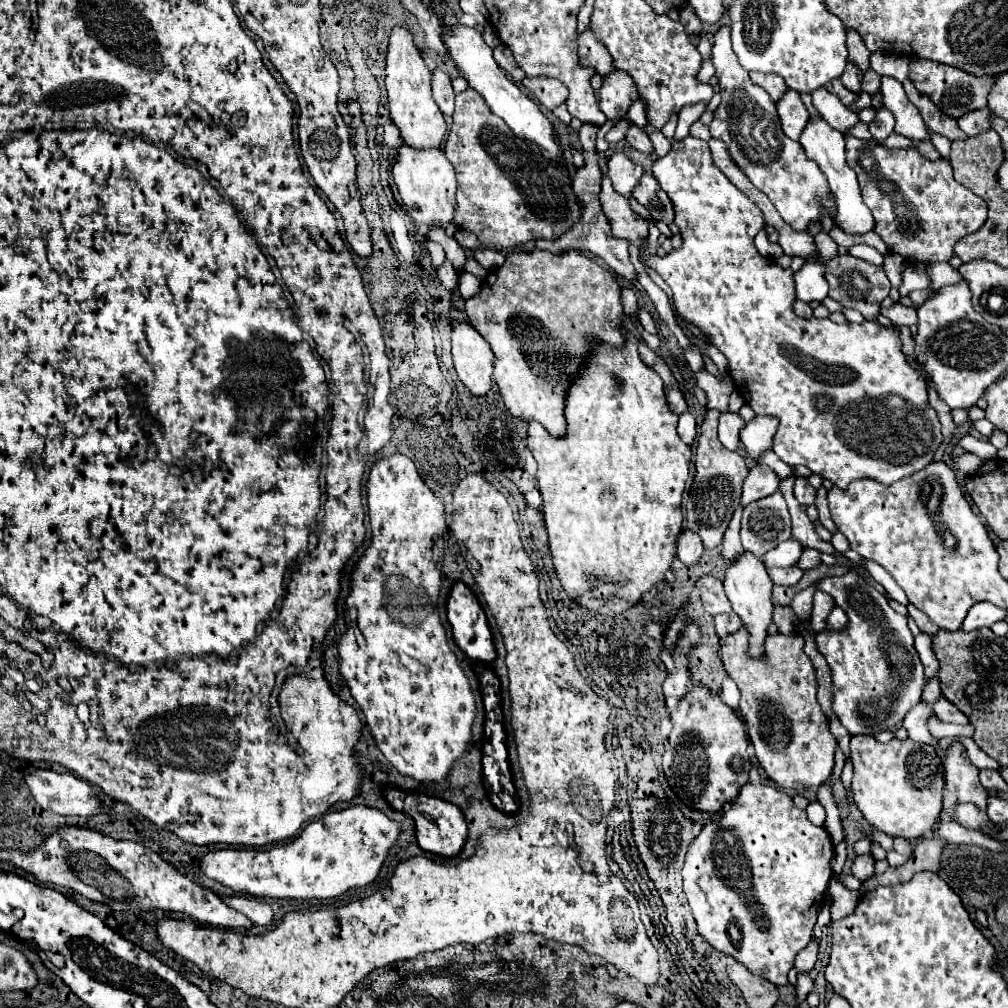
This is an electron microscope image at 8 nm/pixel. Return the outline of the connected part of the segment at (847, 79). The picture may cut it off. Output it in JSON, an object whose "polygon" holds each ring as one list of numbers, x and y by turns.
{"polygon":[[848,61,848,65,846,65,846,69,844,69,844,73,842,73,842,83,844,83,844,87,846,89,850,89,850,91,854,91,854,93,860,93,860,81,862,81,862,71,852,63,852,61]]}

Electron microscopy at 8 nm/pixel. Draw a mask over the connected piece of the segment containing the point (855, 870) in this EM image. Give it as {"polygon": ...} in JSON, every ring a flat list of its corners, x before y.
{"polygon":[[860,855,854,859,854,865,852,865,852,875,860,881,866,881,868,877,874,875,874,859,872,855]]}

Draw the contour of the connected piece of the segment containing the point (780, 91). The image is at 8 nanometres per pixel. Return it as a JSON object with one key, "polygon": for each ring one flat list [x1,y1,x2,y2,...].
{"polygon":[[752,71,750,79,752,79,754,85,760,85,774,101,778,101,784,95,784,91,788,89,784,79,780,75,774,75,774,73,756,73,756,71]]}

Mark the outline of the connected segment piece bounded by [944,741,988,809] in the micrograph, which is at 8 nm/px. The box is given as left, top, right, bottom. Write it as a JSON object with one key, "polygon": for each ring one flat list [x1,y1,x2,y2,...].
{"polygon":[[954,741,946,747,946,789,954,791,958,803,974,803,980,809,986,809,988,791,978,779,978,767,968,759,966,747,960,741]]}

